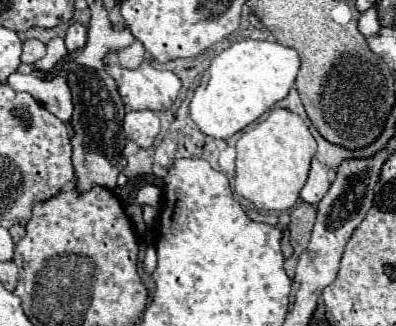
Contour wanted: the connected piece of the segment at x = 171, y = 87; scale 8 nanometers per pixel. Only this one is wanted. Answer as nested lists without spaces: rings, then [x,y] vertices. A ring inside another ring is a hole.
[[[142,62],[136,70],[126,70],[118,64],[108,64],[106,72],[116,80],[122,100],[132,110],[166,110],[180,92],[176,74],[156,70]]]

